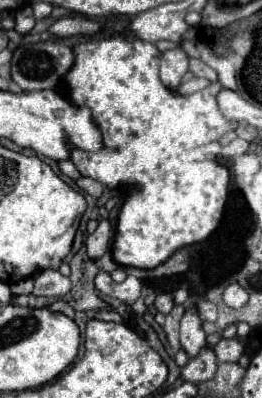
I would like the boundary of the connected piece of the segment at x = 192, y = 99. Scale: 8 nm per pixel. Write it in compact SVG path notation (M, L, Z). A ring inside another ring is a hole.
M113 35L107 39L91 39L73 47L73 67L59 85L67 99L77 107L89 107L91 117L101 129L103 147L99 151L81 151L71 147L69 159L75 163L83 177L97 179L105 187L119 189L125 195L123 211L117 219L117 237L113 241L113 259L125 267L153 269L161 265L173 251L207 239L219 225L229 191L229 169L217 161L183 161L179 155L197 145L221 139L227 131L237 129L237 123L227 121L217 107L217 93L221 83L211 83L205 89L179 95L165 87L159 79L161 51L141 39L129 41L125 35Z

